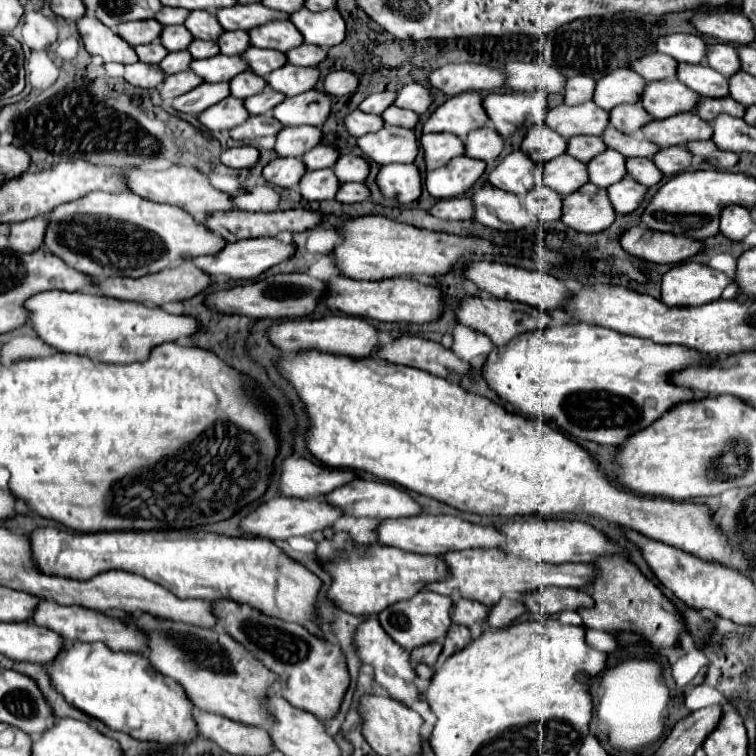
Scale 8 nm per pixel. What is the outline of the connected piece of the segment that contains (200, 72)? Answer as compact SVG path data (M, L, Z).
M211 56L205 60L193 60L189 68L205 82L229 82L239 72L247 70L247 64L239 56Z

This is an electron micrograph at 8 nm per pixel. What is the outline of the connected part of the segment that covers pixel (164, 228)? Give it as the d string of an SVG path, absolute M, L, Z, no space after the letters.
M89 192L79 200L59 204L59 208L47 214L49 224L43 238L43 248L53 256L61 258L69 268L75 268L93 278L111 278L111 276L129 276L141 278L145 274L159 272L163 268L171 268L181 264L183 256L203 256L211 252L219 252L225 246L225 240L213 232L209 232L203 224L199 224L191 214L183 212L177 206L159 204L145 200L133 192Z

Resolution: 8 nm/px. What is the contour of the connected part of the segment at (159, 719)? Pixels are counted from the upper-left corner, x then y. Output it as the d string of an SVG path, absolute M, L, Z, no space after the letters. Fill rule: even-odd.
M65 642L63 650L45 664L45 670L51 678L51 686L67 700L67 704L75 706L77 710L89 714L91 718L101 720L111 730L127 732L129 736L135 736L137 740L157 740L163 744L175 744L175 742L189 742L191 734L197 732L197 726L193 722L193 704L187 700L183 688L179 684L163 674L159 674L147 660L147 656L139 652L115 652L103 642Z

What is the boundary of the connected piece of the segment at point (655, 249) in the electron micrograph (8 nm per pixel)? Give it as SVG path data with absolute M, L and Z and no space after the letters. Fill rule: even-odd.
M631 226L623 230L619 236L621 248L641 260L655 262L655 264L677 264L691 256L695 256L701 250L701 242L687 238L687 236L675 236L669 232L651 230L645 226Z

